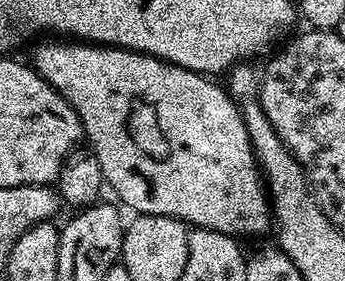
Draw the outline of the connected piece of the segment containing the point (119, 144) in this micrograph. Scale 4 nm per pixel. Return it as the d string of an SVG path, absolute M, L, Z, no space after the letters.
M49 38L46 44L41 44L33 52L32 67L43 79L57 91L64 100L77 111L81 119L84 135L89 136L88 147L97 157L99 166L105 175L105 184L113 187L113 192L137 214L146 216L170 216L193 228L206 228L223 233L224 236L242 238L241 236L257 236L260 232L270 231L271 228L271 200L267 195L267 184L258 165L257 156L253 152L253 143L247 134L245 120L241 116L241 109L236 100L229 95L224 87L212 84L208 75L192 72L167 63L154 56L142 52L132 52L126 48L110 48L88 42L62 42L57 38Z

